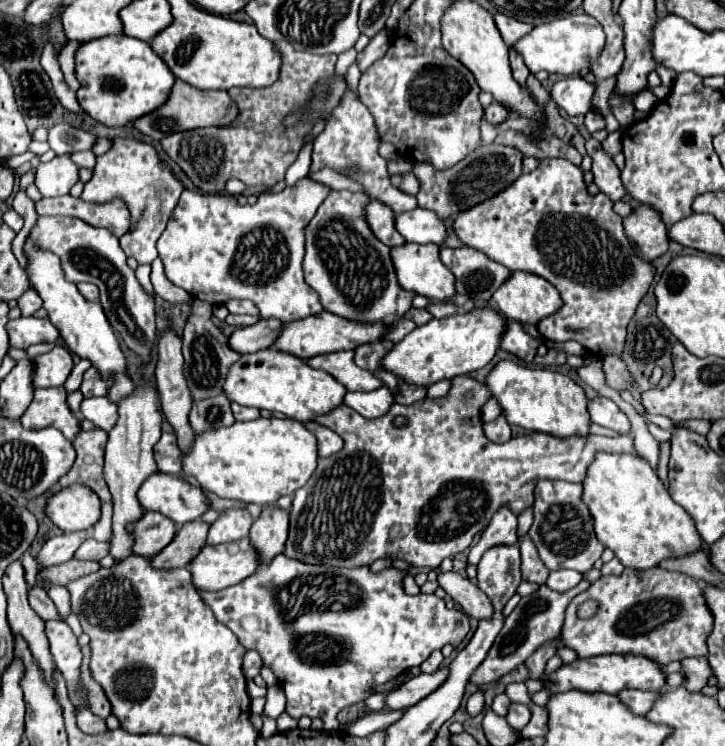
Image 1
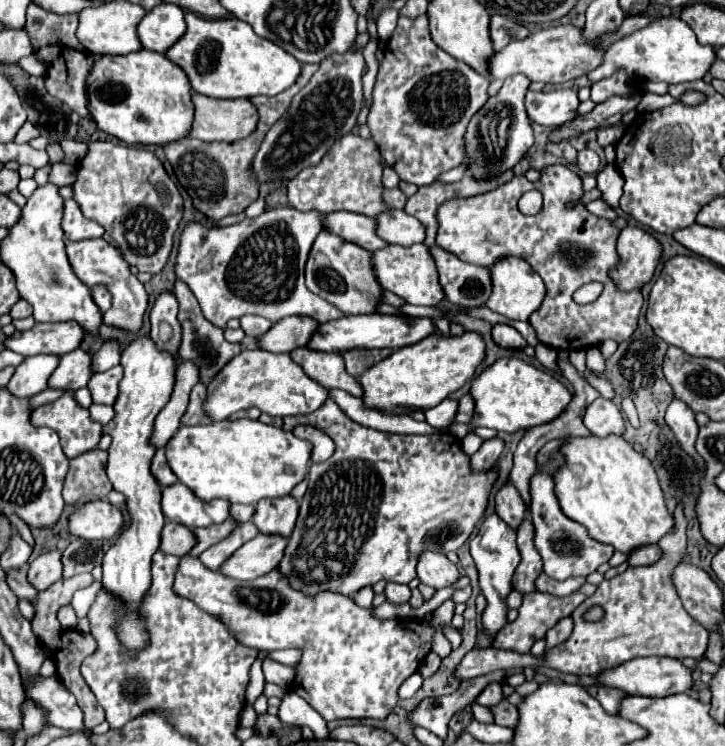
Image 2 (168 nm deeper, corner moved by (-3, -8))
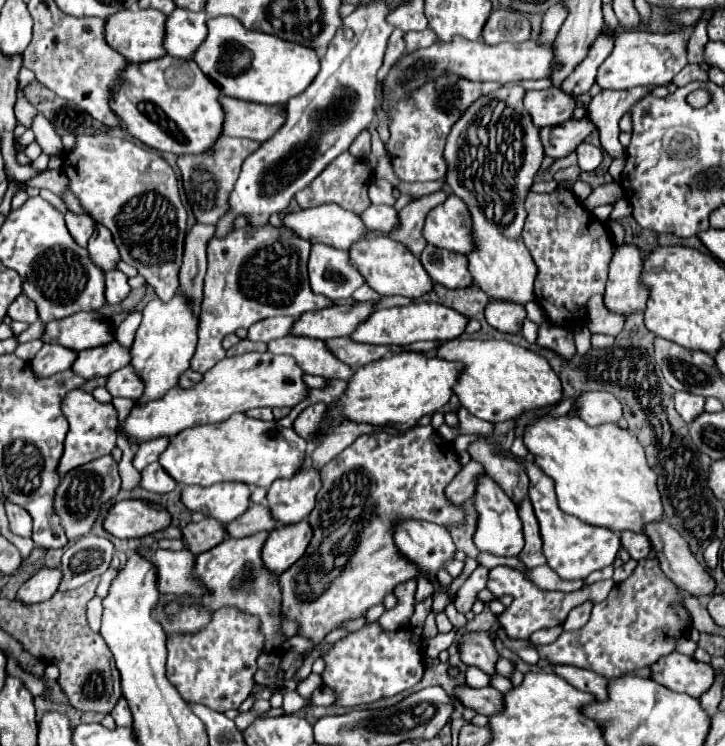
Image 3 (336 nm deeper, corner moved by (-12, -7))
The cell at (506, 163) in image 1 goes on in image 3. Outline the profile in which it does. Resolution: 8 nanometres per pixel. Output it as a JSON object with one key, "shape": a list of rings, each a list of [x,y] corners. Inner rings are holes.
{"shape":[[[448,189],[444,191],[438,191],[438,193],[432,193],[432,195],[426,195],[418,201],[412,201],[408,203],[400,213],[400,225],[396,229],[396,233],[380,233],[380,231],[372,231],[368,229],[366,237],[376,237],[376,235],[386,235],[386,237],[392,237],[394,241],[400,241],[402,245],[408,245],[408,249],[412,249],[412,253],[420,255],[422,249],[426,247],[426,239],[422,237],[422,225],[424,225],[424,219],[428,215],[430,209],[434,209],[436,205],[440,205],[446,197],[450,195]]]}

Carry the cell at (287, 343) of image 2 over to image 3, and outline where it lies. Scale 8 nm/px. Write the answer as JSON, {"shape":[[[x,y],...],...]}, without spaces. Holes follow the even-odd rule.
{"shape":[[[364,301],[356,305],[334,305],[328,309],[304,313],[292,327],[294,335],[304,335],[312,339],[332,339],[350,337],[356,327],[366,321],[376,309],[376,301]]]}

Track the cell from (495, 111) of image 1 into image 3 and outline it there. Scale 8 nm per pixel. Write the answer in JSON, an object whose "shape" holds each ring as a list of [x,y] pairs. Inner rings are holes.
{"shape":[[[504,85],[484,97],[478,97],[452,125],[444,147],[448,159],[446,187],[460,197],[472,217],[474,249],[468,253],[468,269],[474,283],[492,299],[508,299],[520,305],[534,299],[536,265],[522,243],[522,227],[526,219],[524,199],[532,187],[534,175],[542,165],[544,151],[532,117],[524,111],[524,89]]]}

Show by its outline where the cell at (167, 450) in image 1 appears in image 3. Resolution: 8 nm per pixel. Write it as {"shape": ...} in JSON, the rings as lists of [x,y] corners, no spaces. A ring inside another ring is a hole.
{"shape":[[[152,463],[142,471],[140,487],[154,493],[168,493],[174,491],[176,481],[172,481],[172,477],[168,477],[168,473],[158,463]]]}

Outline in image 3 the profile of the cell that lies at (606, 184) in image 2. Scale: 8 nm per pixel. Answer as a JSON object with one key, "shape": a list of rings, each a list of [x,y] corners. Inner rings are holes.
{"shape":[[[612,181],[612,183],[608,183],[608,185],[596,187],[596,189],[590,193],[590,197],[588,197],[586,201],[582,201],[582,205],[592,211],[592,209],[598,207],[598,205],[606,205],[606,203],[618,201],[622,195],[624,195],[624,193],[622,193],[620,183],[618,183],[618,181]]]}

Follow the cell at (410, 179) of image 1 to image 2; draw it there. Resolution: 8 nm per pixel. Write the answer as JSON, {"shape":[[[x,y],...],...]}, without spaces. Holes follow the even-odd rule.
{"shape":[[[391,188],[391,190],[383,192],[383,198],[385,198],[385,202],[387,202],[391,208],[403,208],[405,202],[407,202],[407,196],[405,196],[399,188]]]}

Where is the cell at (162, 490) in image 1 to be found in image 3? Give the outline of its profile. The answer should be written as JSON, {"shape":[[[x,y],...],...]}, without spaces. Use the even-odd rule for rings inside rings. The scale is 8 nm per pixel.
{"shape":[[[236,483],[210,485],[208,489],[200,489],[196,485],[182,487],[182,503],[190,511],[200,511],[224,525],[240,517],[250,507],[250,495],[252,489]]]}

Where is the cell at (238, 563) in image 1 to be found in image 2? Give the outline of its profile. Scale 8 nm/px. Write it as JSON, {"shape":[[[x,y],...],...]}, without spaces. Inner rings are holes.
{"shape":[[[257,534],[249,542],[245,542],[223,566],[219,566],[219,574],[227,574],[235,580],[255,580],[267,572],[271,572],[283,558],[287,538]]]}

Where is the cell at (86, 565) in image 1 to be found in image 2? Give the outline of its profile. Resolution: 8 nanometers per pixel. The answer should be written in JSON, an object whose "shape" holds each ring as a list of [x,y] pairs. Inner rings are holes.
{"shape":[[[77,574],[75,578],[63,578],[55,584],[51,584],[47,590],[41,590],[39,596],[37,596],[37,602],[35,602],[35,620],[33,620],[33,632],[49,646],[49,652],[51,652],[51,658],[57,662],[57,674],[59,674],[59,680],[67,686],[67,690],[71,690],[71,694],[77,698],[77,704],[79,708],[83,710],[85,714],[85,726],[87,730],[95,728],[97,724],[101,724],[105,720],[105,712],[103,708],[97,704],[97,698],[95,694],[89,690],[89,686],[85,684],[85,680],[81,678],[79,674],[79,666],[81,662],[95,652],[97,644],[93,640],[91,634],[81,634],[77,630],[63,630],[57,622],[57,610],[63,606],[63,604],[69,604],[73,594],[79,590],[79,588],[85,588],[93,584],[93,576],[91,574]]]}

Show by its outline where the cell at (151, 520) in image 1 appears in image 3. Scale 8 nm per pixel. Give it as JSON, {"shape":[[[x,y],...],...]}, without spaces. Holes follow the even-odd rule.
{"shape":[[[210,517],[202,519],[200,523],[190,523],[182,529],[184,539],[188,541],[188,549],[198,555],[212,547],[216,547],[220,541],[226,539],[226,527],[220,525],[220,521],[212,521]]]}

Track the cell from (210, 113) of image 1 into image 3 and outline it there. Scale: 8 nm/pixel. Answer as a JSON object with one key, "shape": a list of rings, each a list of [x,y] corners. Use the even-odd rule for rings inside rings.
{"shape":[[[220,97],[226,111],[224,135],[248,137],[254,141],[268,141],[286,121],[286,109],[280,105],[260,105],[234,97]]]}

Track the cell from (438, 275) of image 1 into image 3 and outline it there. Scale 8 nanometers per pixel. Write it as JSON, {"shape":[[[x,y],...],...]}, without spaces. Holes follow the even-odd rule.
{"shape":[[[372,237],[372,239],[360,239],[356,245],[352,245],[350,261],[360,269],[366,285],[370,285],[380,295],[404,295],[404,297],[420,297],[432,289],[432,279],[424,271],[420,259],[412,255],[402,243],[392,241],[388,237]]]}

